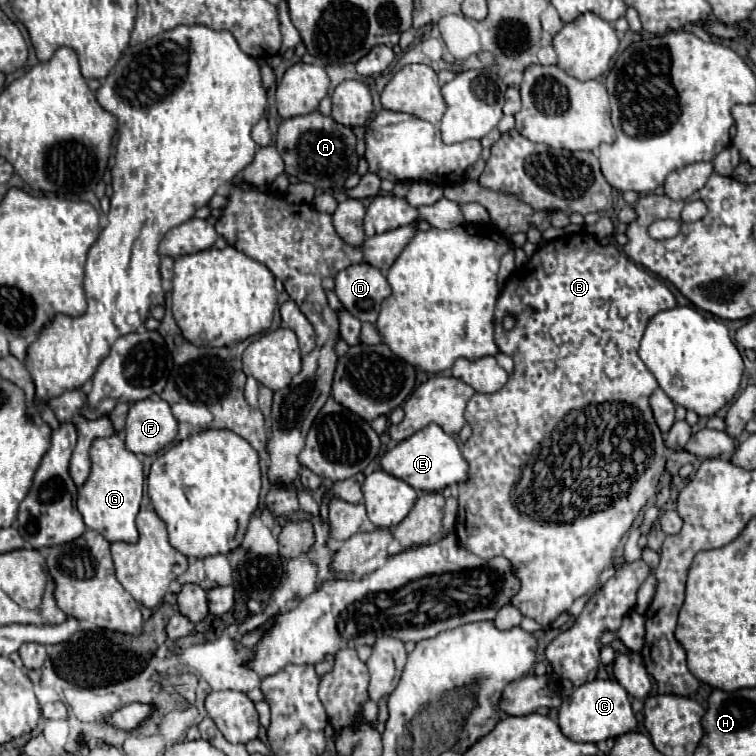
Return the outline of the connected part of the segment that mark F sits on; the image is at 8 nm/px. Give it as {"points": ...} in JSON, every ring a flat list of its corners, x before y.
{"points":[[139,400,131,406,125,446,133,454,157,454,177,436,177,420,165,400]]}

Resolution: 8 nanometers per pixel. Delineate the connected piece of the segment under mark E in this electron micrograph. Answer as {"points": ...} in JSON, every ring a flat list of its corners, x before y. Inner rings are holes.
{"points":[[429,424,423,430,415,432,411,438,399,442,381,458,381,468,397,478,403,478,417,490,423,492,441,492,451,484,469,480,469,464,463,458,453,436,445,434,439,424]]}

